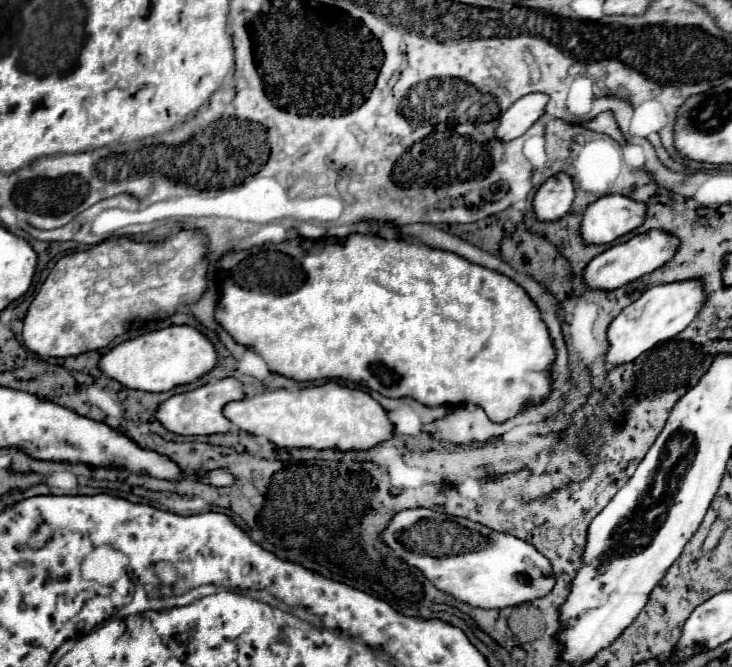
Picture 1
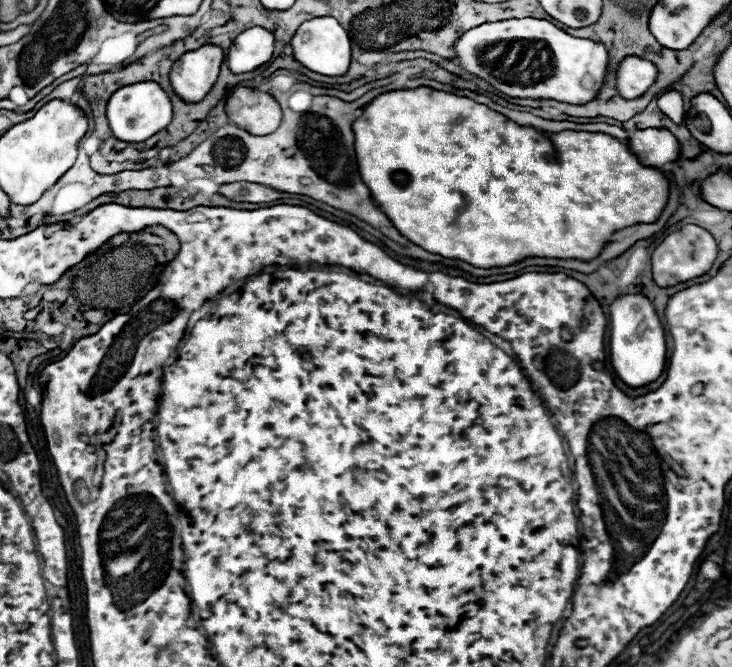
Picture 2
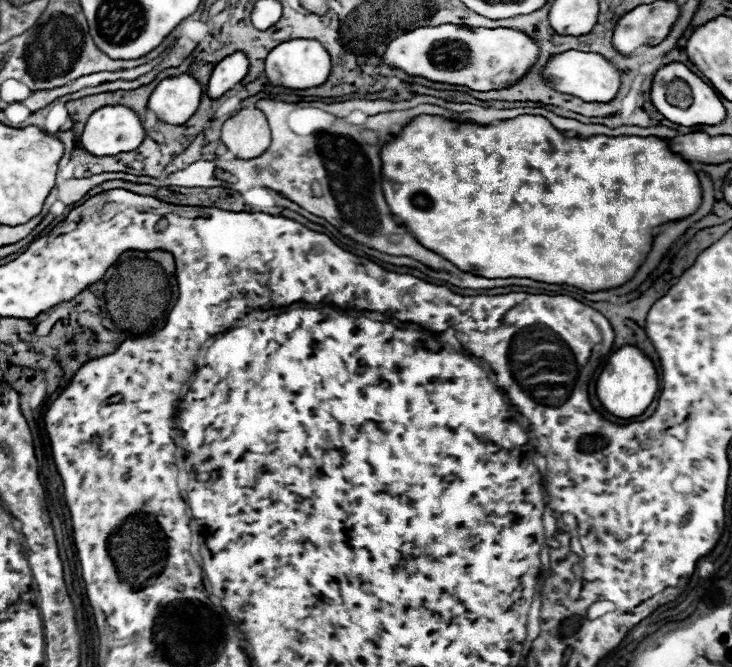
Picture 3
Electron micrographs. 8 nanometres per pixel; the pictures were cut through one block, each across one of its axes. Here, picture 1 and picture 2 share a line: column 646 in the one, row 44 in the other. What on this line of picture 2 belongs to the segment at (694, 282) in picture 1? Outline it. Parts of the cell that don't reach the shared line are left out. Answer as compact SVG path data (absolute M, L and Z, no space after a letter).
M324 16L324 18L312 18L308 22L302 22L290 40L292 54L294 58L306 66L312 72L324 74L324 76L344 76L350 68L352 62L352 48L350 48L350 38L346 30L340 26L338 20Z

